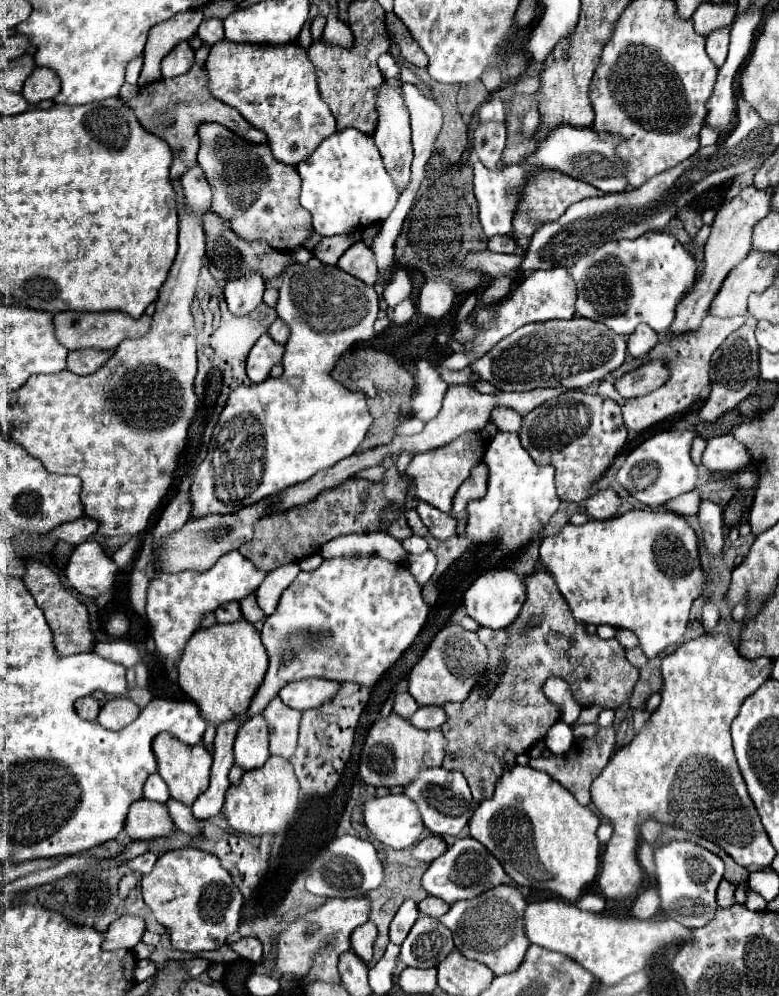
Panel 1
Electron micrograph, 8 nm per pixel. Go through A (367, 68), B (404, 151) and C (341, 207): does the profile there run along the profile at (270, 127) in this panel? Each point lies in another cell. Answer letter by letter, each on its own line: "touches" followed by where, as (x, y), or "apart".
A: touches (319, 92)
B: apart
C: touches (316, 147)

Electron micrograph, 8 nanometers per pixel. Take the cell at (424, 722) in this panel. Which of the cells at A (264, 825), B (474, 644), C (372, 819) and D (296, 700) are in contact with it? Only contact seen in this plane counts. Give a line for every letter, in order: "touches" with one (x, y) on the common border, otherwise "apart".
A: apart
B: touches (431, 706)
C: apart
D: apart

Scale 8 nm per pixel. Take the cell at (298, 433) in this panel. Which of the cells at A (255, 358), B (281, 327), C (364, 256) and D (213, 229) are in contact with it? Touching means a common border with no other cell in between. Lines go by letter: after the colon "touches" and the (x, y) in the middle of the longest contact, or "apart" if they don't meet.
A: touches (261, 382)
B: touches (289, 329)
C: touches (353, 276)
D: touches (286, 269)

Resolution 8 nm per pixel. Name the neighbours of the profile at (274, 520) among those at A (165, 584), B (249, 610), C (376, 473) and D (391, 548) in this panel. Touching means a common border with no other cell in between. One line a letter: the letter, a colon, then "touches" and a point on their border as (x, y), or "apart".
A: touches (251, 562)
B: apart
C: touches (370, 481)
D: touches (361, 533)

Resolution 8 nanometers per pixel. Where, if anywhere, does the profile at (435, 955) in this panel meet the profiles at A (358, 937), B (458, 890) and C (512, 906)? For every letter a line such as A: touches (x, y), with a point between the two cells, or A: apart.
A: apart
B: apart
C: touches (448, 930)

